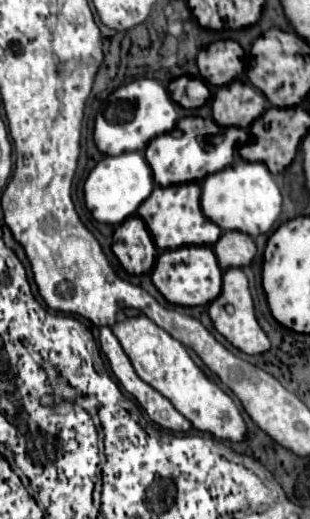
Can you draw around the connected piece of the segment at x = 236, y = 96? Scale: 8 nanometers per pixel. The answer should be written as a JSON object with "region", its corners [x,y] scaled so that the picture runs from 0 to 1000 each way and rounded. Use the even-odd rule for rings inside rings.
{"region":[[[755,154],[735,166],[697,170],[684,189],[684,224],[710,243],[768,243],[800,250],[800,243],[813,243],[813,235],[852,216],[852,208],[858,208],[852,181],[839,181],[839,173],[826,173],[800,158],[774,158],[774,154]]]}

